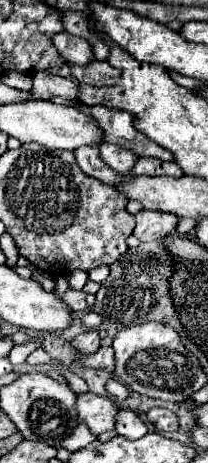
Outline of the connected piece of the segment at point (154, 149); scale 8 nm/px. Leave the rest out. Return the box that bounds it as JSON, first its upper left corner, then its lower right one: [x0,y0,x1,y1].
[73,101,173,161]

